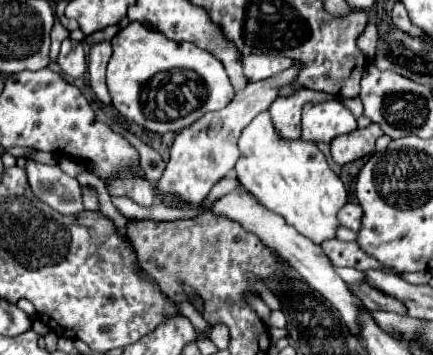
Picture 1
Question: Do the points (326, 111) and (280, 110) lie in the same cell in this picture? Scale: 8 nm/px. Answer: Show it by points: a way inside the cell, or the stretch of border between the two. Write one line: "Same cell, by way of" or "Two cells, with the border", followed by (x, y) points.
Two cells, with the border (301, 139), (301, 119), (303, 107), (307, 103), (318, 103), (323, 101), (331, 101), (331, 99), (335, 99)

